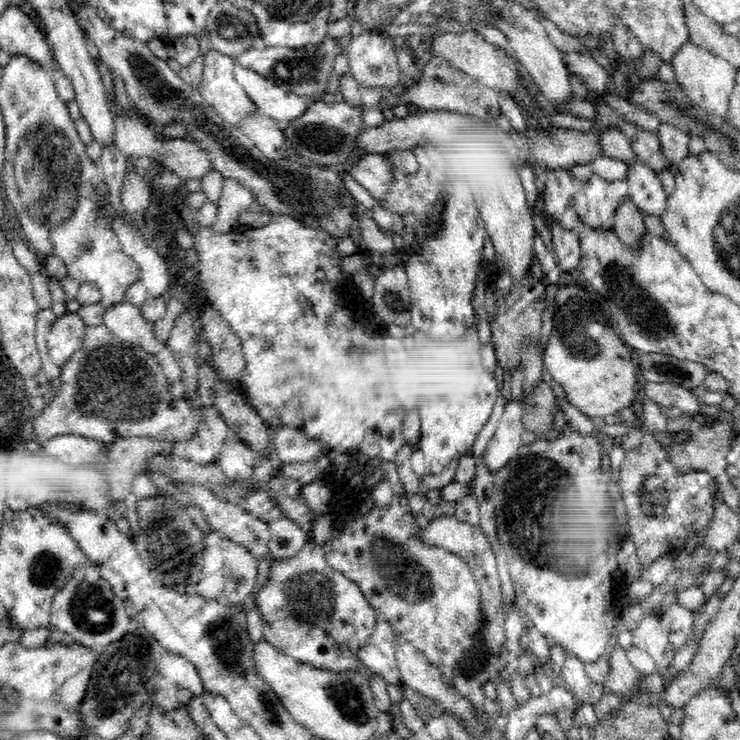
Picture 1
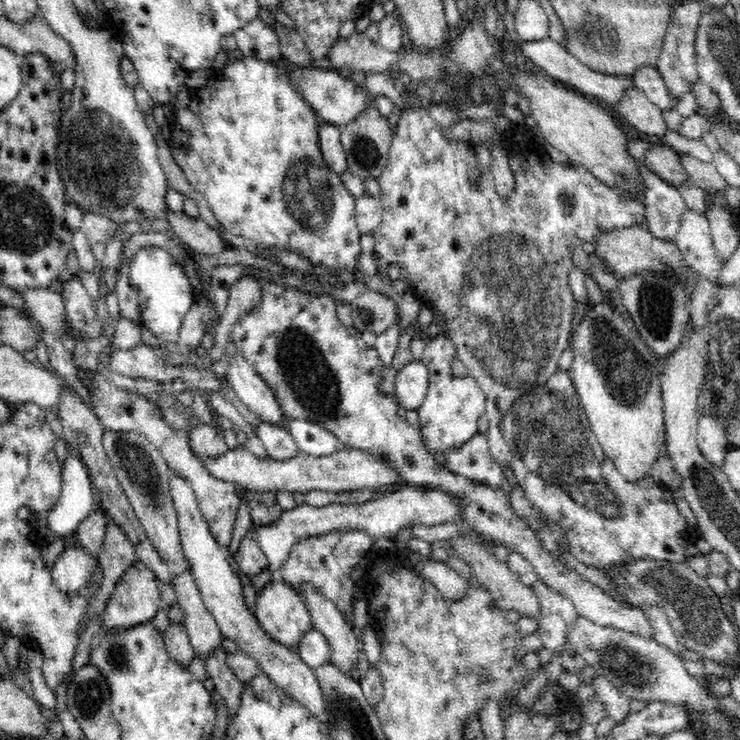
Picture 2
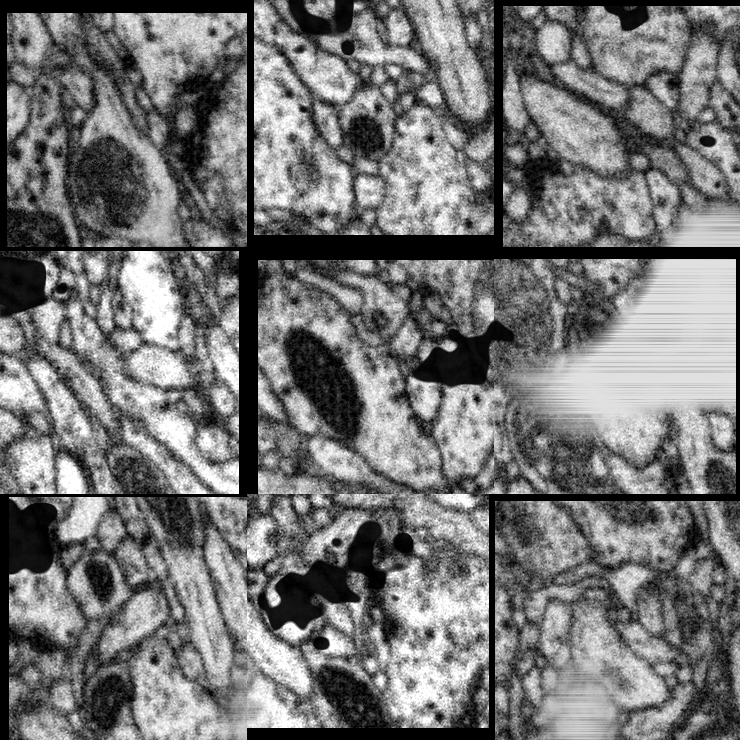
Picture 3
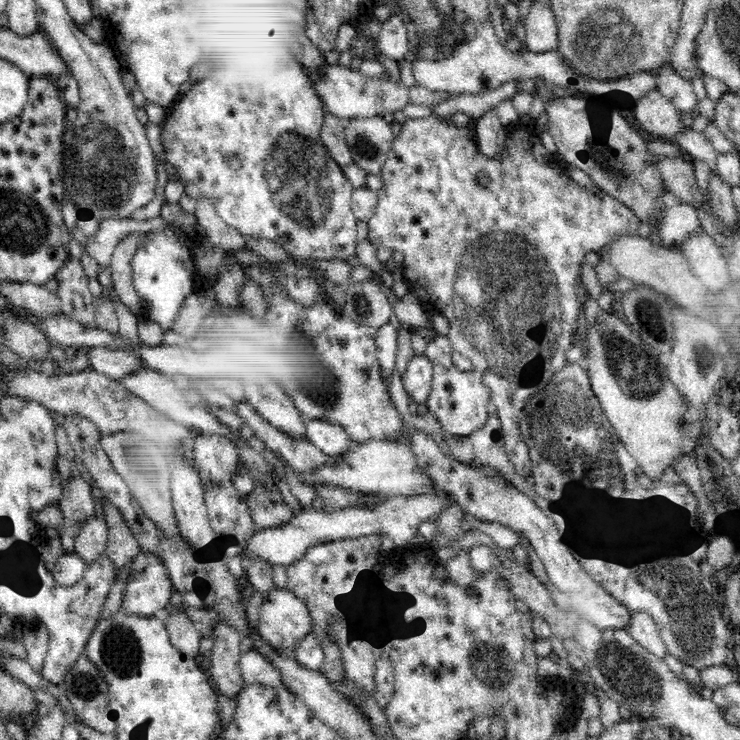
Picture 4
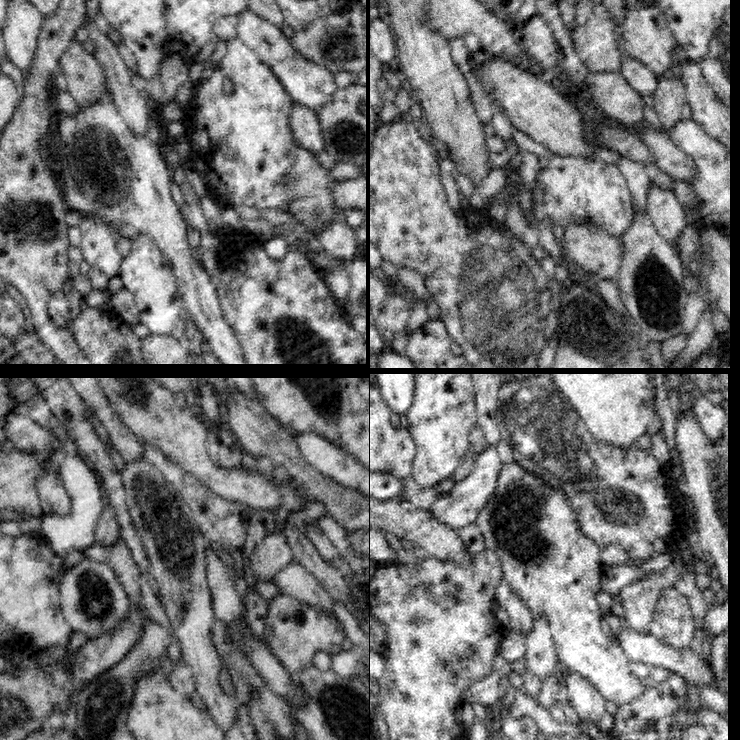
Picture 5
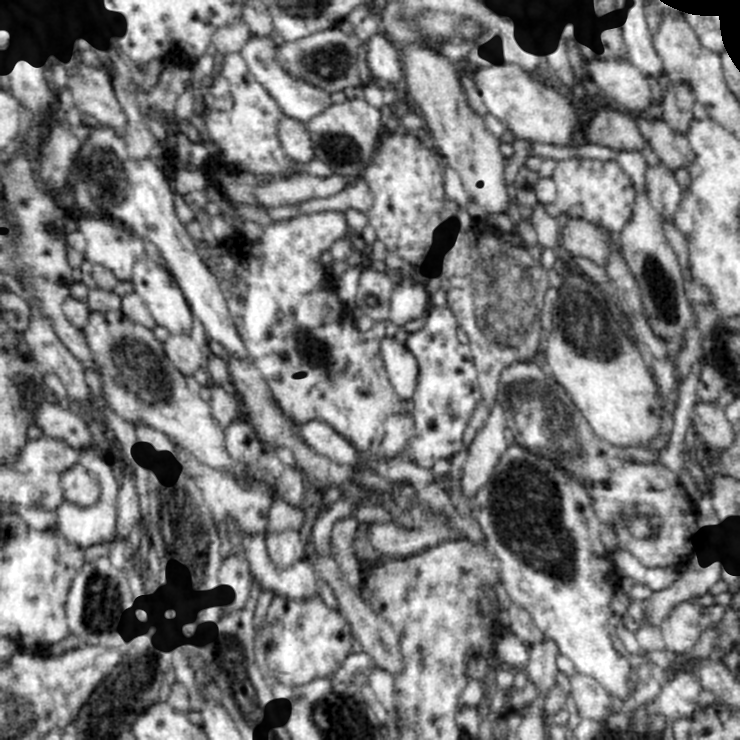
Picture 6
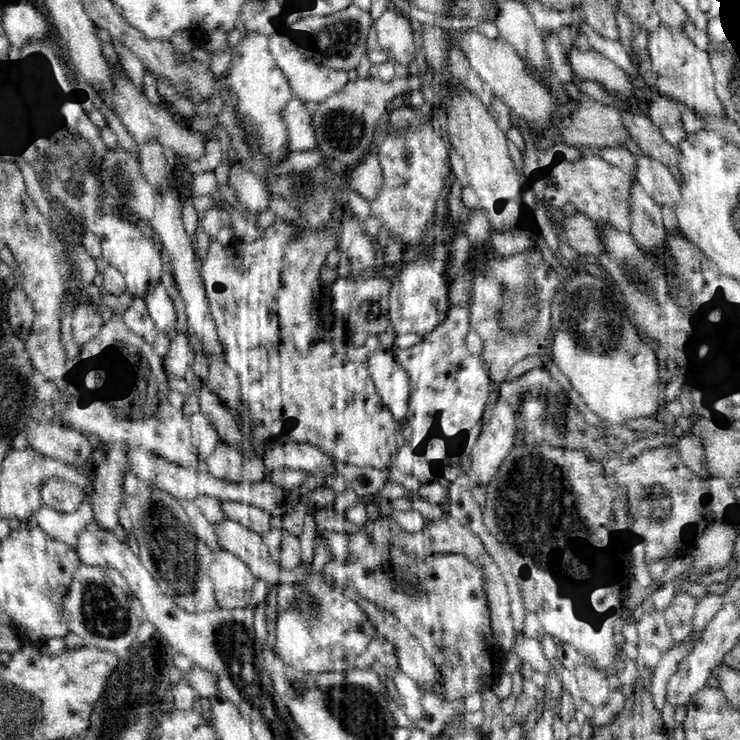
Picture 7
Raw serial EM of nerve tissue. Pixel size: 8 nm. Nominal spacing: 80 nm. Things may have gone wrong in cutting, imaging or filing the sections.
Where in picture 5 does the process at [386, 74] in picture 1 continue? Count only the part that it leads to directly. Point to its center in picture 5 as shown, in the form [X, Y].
[381, 39]

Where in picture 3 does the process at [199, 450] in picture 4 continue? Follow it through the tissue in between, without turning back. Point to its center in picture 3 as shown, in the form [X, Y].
[214, 442]

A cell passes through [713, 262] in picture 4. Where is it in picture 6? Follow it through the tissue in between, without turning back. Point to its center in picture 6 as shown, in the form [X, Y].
[666, 193]

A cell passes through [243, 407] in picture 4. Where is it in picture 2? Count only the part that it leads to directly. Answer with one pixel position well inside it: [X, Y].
[280, 445]

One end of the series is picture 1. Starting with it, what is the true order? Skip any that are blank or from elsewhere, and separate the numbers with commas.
1, 7, 6, 5, 3, 2, 4

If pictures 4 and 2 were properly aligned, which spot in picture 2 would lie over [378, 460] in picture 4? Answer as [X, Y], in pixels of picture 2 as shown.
[366, 457]

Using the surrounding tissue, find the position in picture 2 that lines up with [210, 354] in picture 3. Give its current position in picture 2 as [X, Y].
[215, 353]

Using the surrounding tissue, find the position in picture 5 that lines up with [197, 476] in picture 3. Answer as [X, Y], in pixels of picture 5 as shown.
[204, 481]

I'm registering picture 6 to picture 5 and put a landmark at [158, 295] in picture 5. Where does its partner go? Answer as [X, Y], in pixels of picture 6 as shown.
[167, 298]

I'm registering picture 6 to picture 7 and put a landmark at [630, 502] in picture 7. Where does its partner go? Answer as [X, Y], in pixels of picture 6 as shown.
[624, 520]

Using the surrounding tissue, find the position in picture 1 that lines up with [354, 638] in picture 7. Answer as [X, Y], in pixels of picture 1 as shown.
[348, 626]

